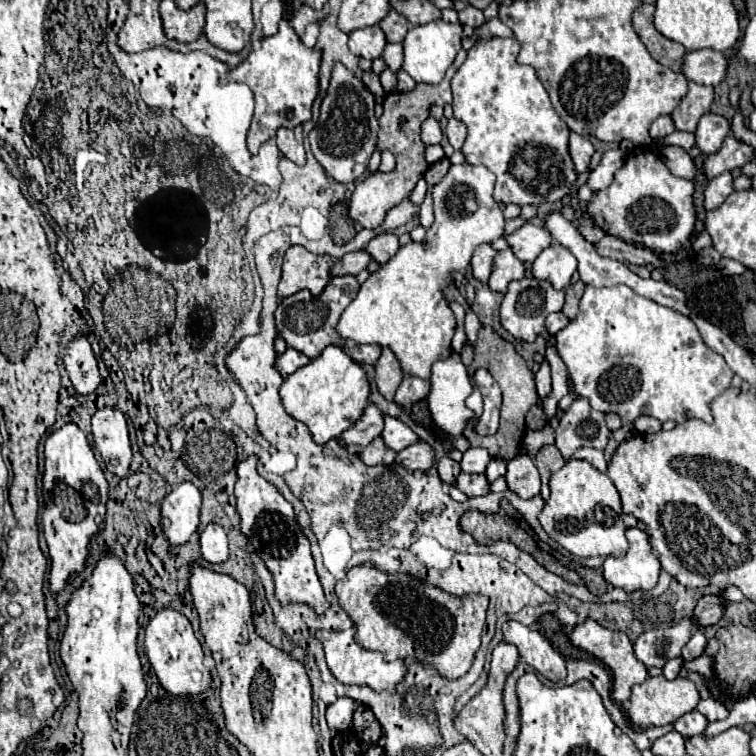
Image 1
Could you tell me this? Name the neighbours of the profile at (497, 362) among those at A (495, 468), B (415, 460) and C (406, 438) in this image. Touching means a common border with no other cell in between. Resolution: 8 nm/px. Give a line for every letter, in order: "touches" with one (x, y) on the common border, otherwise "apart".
A: touches (501, 458)
B: apart
C: apart

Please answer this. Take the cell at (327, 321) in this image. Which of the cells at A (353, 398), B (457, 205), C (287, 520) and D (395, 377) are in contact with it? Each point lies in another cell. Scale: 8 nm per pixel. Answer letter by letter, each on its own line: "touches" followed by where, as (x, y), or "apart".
A: touches (342, 349)
B: touches (350, 338)
C: apart
D: touches (379, 356)

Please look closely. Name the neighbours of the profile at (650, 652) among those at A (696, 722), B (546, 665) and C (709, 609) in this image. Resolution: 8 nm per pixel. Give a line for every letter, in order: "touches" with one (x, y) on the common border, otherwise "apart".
A: apart
B: apart
C: touches (696, 620)

